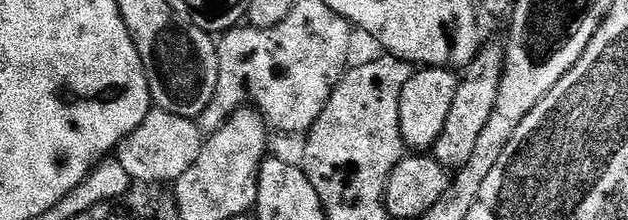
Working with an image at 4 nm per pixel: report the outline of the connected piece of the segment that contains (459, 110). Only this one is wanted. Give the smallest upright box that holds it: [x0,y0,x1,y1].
[432,40,503,169]

